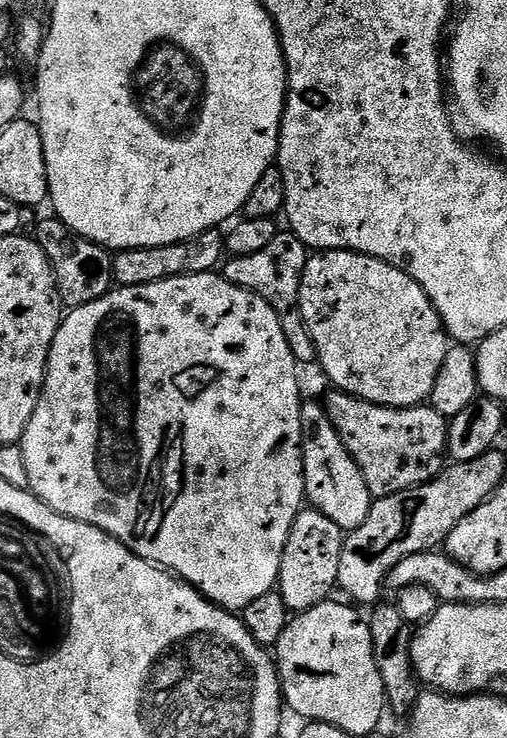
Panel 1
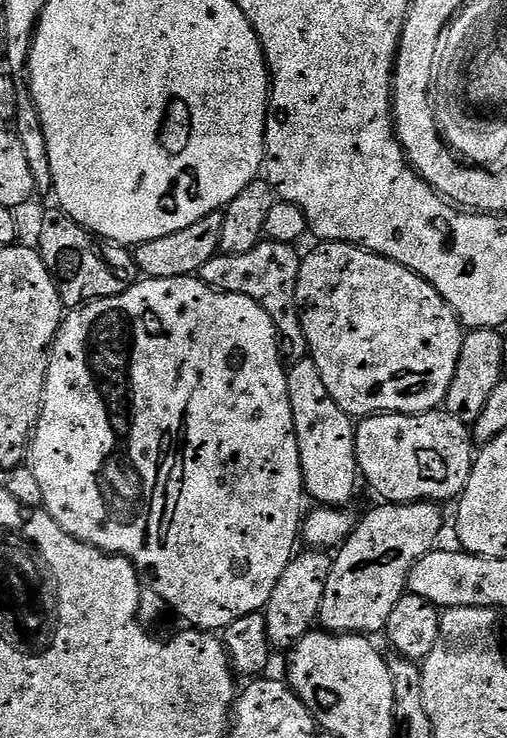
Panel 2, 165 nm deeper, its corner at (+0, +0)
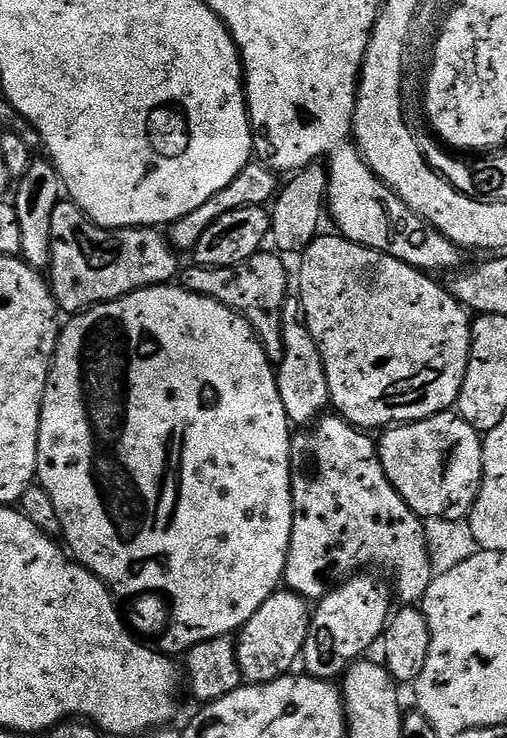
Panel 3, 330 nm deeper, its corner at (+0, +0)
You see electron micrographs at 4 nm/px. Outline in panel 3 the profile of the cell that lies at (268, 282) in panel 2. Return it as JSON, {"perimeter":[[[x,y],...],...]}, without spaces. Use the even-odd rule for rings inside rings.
{"perimeter":[[[261,250],[238,266],[204,268],[201,264],[193,263],[192,268],[186,269],[185,272],[183,269],[178,276],[179,283],[186,291],[214,298],[219,304],[226,305],[242,318],[246,318],[246,322],[250,322],[250,326],[260,337],[260,344],[266,350],[268,360],[273,366],[282,362],[282,314],[284,302],[290,296],[288,268],[279,259],[283,260],[275,251]]]}

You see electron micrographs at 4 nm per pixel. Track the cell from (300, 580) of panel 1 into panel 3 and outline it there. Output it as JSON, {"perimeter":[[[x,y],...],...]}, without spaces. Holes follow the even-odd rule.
{"perimeter":[[[287,590],[272,592],[235,637],[241,677],[250,684],[265,684],[289,675],[301,659],[311,621],[310,604],[304,597]]]}

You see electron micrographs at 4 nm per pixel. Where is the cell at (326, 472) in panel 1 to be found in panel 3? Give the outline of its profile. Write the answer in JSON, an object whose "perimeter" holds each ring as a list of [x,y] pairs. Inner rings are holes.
{"perimeter":[[[289,298],[284,302],[282,342],[284,343],[282,362],[276,368],[278,395],[282,397],[282,406],[288,415],[289,425],[311,426],[329,411],[330,386],[326,382],[322,354],[306,326],[304,314],[300,310],[299,299]]]}

